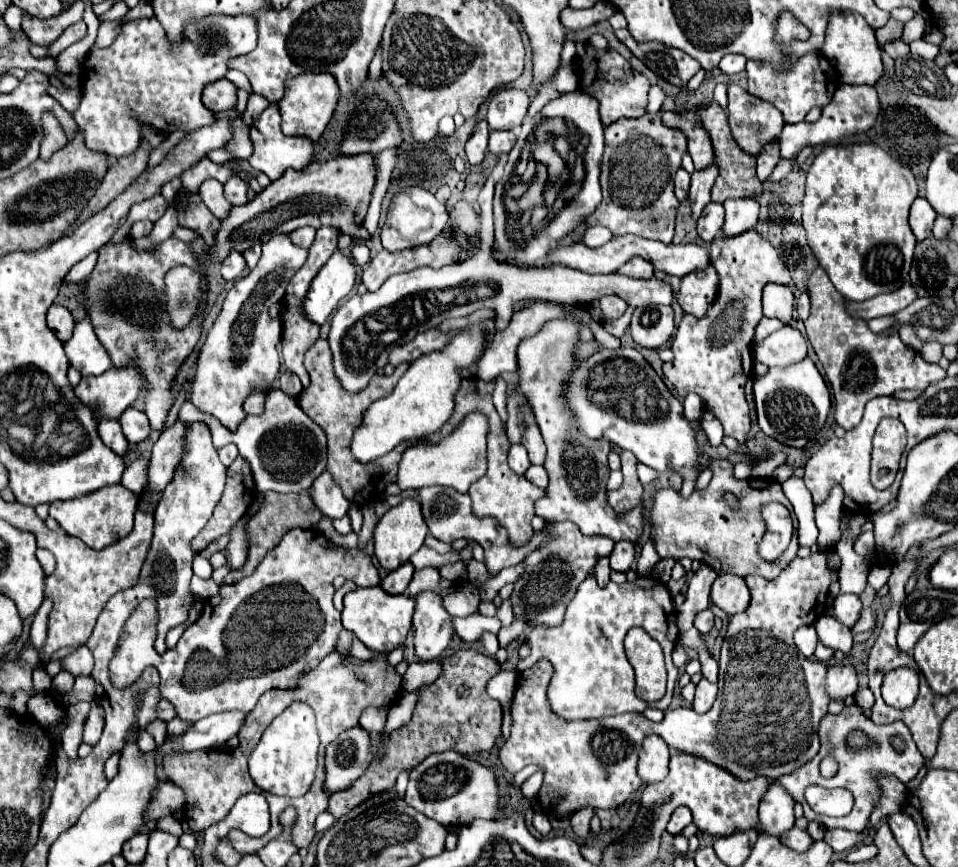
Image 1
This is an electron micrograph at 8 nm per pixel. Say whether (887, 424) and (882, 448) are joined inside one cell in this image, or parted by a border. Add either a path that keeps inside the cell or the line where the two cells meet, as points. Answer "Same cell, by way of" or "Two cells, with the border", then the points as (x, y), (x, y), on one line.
Same cell, by way of (888, 436)

